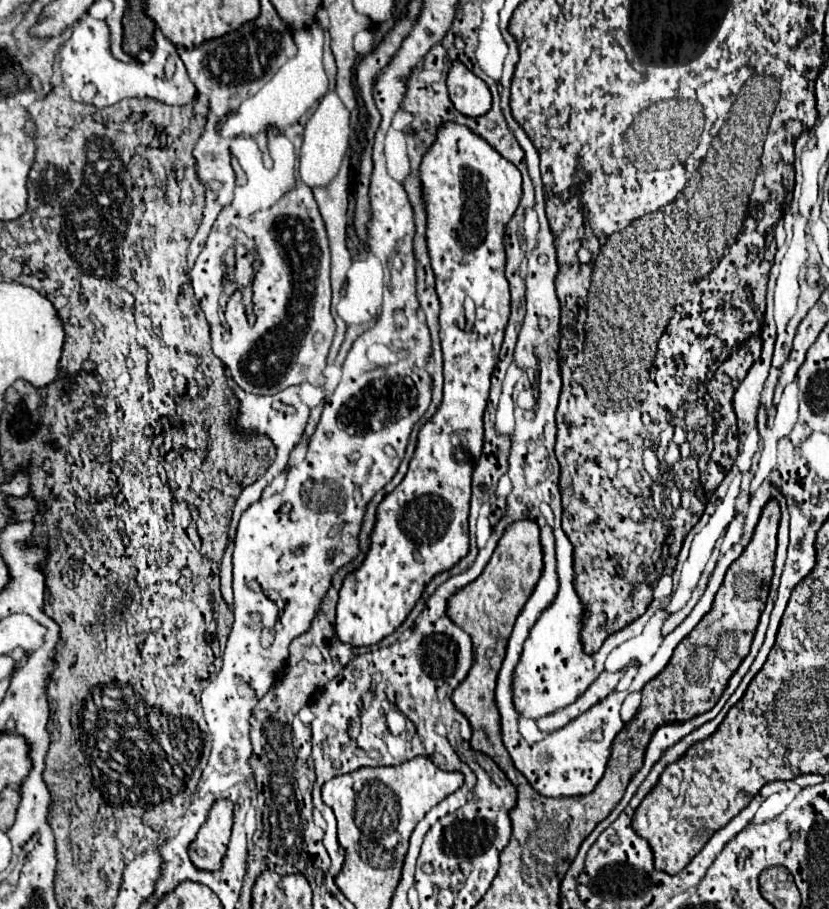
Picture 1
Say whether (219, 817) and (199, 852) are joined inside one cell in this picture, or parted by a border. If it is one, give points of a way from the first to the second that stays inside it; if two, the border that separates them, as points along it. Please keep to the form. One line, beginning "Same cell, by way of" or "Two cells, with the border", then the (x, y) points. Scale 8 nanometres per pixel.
Same cell, by way of (209, 835)

